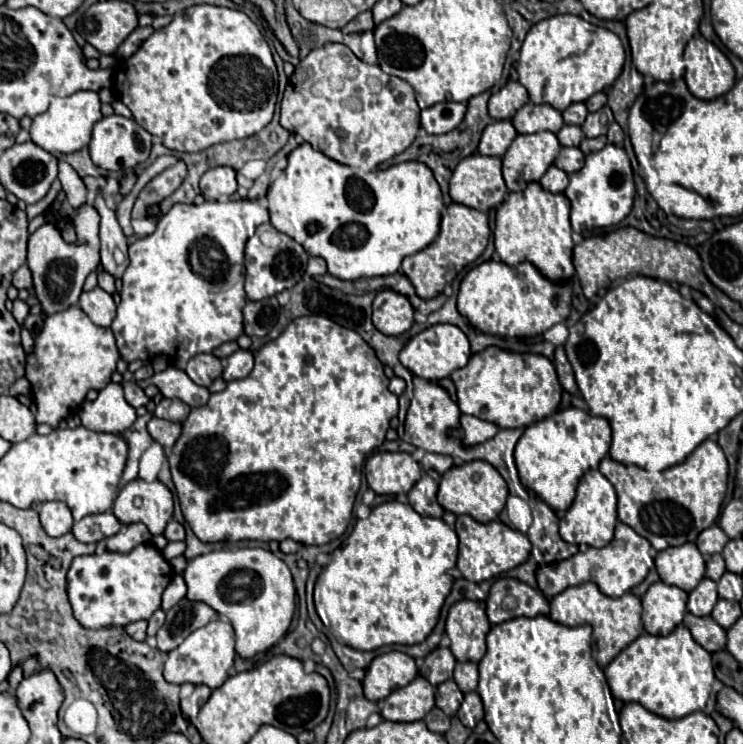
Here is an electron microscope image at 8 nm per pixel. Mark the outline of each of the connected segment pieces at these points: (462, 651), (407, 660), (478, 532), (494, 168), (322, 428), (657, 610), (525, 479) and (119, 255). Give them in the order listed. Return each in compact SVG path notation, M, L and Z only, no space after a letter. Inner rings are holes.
M462 599L450 607L446 617L446 635L452 641L450 649L458 661L478 663L486 653L488 631L490 621L482 603Z
M388 651L370 663L366 677L362 679L364 695L370 701L380 701L388 697L394 689L408 685L418 675L416 663L410 655L400 651Z
M470 515L456 517L456 535L460 539L460 555L458 555L458 569L464 579L468 581L486 581L498 577L500 573L518 567L524 563L530 551L530 541L524 533L504 525L502 521L494 519L488 523L474 521Z
M480 153L464 157L450 177L452 201L484 213L498 207L508 193L500 167L500 157L484 157Z
M308 315L294 319L274 341L268 341L254 355L254 369L246 379L230 381L224 391L212 393L210 401L202 407L194 407L188 419L182 423L182 433L170 451L170 471L172 481L176 485L180 509L184 513L186 523L194 531L194 535L204 543L220 543L220 541L284 541L294 539L302 545L324 545L336 537L340 537L352 519L352 507L362 481L362 467L370 453L376 451L386 439L386 431L390 427L390 419L398 415L398 397L388 391L388 377L384 375L384 365L378 361L372 347L352 329L346 329L322 315Z
M656 581L642 597L642 623L650 635L668 635L682 623L688 593L680 587Z
M566 407L530 427L516 443L514 459L520 481L544 499L554 511L566 511L576 495L576 485L588 469L596 469L610 449L610 423L584 409Z
M102 195L96 197L94 207L98 209L102 217L100 221L100 263L104 271L110 273L114 279L122 279L126 267L130 265L126 237L122 233L122 227L116 221L114 211L106 207Z

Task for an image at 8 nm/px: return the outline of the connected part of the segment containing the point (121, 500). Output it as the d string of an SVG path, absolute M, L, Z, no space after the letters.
M130 481L116 497L112 513L122 525L144 523L152 535L160 535L174 511L174 497L160 481Z

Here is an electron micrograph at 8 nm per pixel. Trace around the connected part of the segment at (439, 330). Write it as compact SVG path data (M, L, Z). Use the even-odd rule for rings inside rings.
M438 323L420 331L400 351L400 363L426 381L438 381L442 377L448 377L454 369L464 367L464 363L468 363L468 357L470 357L470 343L466 335L456 325L450 323Z

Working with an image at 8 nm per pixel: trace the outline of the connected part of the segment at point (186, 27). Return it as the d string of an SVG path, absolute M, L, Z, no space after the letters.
M194 5L174 15L170 25L154 31L140 49L114 73L116 93L132 111L134 121L172 151L196 153L216 143L260 133L274 115L278 101L278 71L272 51L254 21L236 9Z

